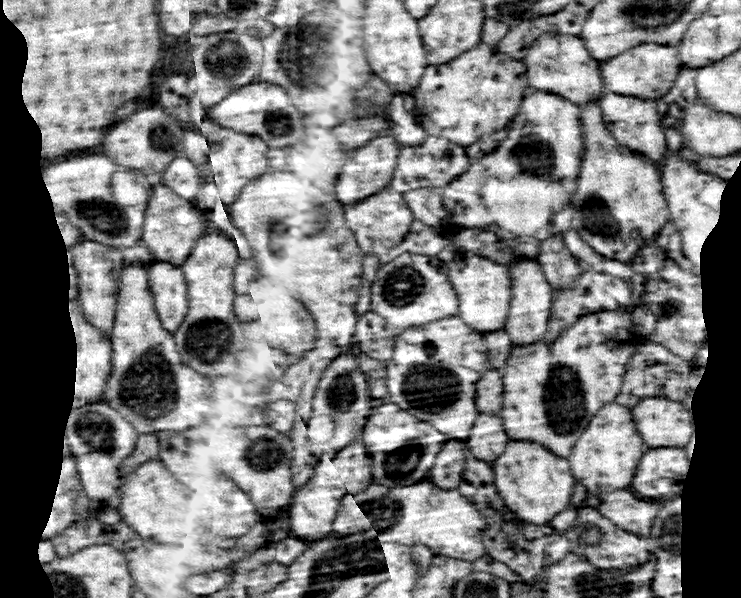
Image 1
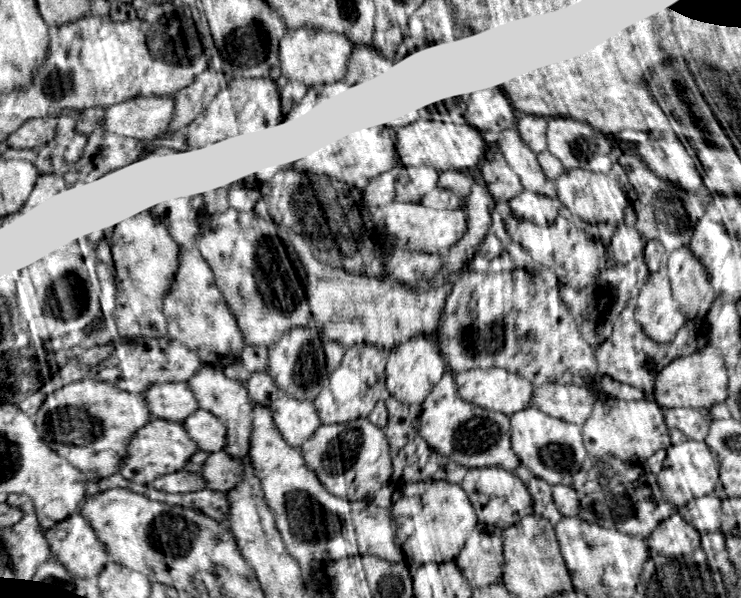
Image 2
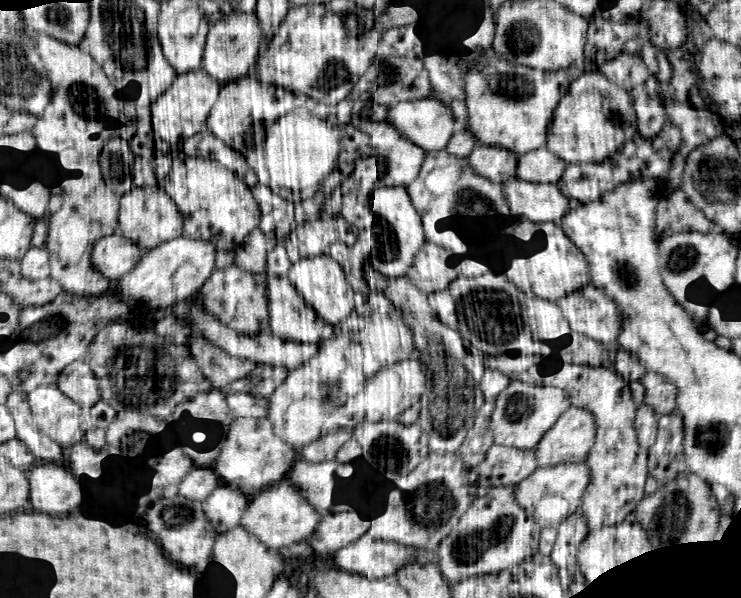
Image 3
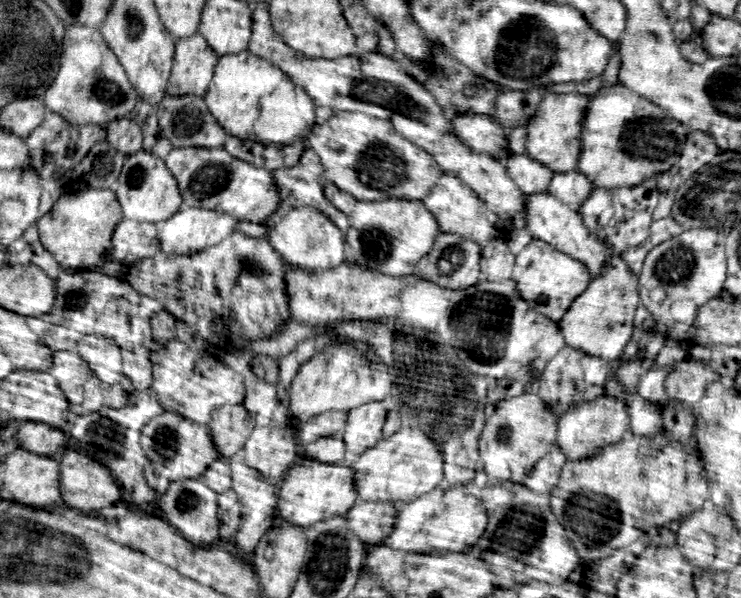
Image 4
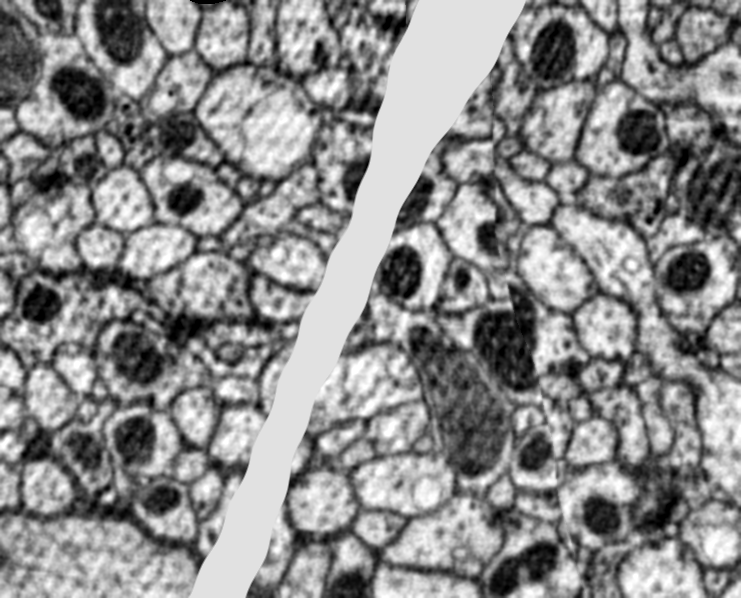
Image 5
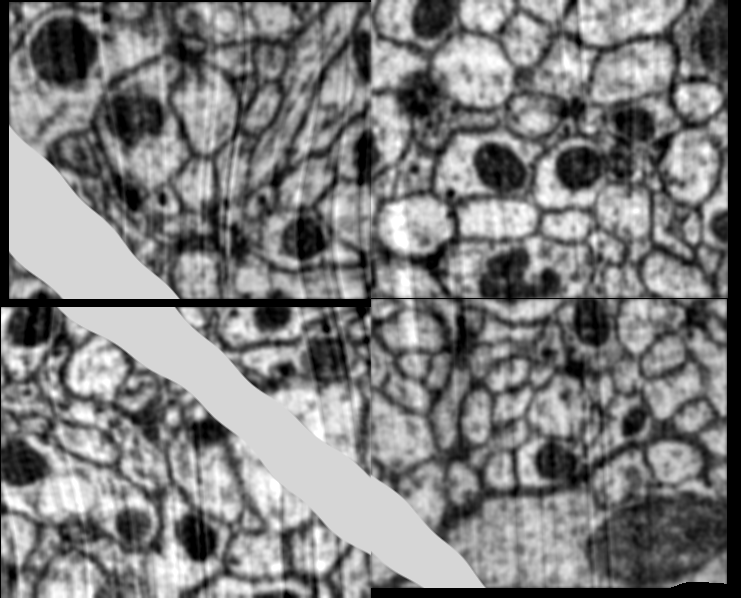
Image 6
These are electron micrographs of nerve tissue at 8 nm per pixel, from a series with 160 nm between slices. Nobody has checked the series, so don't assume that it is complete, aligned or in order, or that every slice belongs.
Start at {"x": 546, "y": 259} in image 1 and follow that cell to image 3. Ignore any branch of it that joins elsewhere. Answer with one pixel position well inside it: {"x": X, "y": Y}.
{"x": 394, "y": 72}

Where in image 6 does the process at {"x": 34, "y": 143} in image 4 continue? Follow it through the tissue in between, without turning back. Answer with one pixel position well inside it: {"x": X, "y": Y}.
{"x": 647, "y": 123}

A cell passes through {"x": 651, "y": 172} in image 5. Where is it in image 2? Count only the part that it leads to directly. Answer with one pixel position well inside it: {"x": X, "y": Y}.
{"x": 138, "y": 362}

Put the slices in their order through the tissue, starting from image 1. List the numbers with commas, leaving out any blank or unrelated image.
1, 3, 5, 4, 2, 6

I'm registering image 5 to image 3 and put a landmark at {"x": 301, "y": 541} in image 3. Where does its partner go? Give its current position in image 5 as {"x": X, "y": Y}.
{"x": 324, "y": 538}

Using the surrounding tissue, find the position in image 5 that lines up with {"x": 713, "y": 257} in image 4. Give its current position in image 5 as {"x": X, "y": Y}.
{"x": 729, "y": 264}

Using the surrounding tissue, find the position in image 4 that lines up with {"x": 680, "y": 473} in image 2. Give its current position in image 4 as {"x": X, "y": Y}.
{"x": 30, "y": 188}

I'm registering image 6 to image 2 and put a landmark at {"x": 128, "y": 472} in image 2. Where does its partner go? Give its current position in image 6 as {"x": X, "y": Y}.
{"x": 211, "y": 72}

